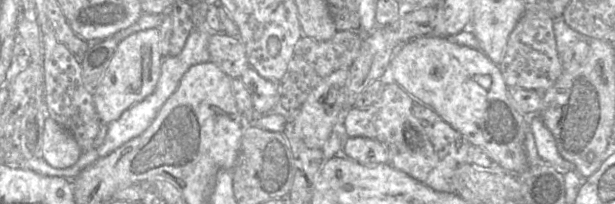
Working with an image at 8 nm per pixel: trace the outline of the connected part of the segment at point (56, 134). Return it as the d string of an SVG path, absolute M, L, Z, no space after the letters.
M52 118L44 123L41 156L52 167L65 169L73 166L82 151L73 135Z

